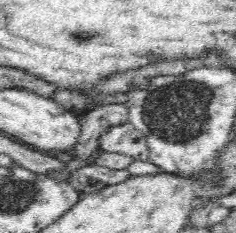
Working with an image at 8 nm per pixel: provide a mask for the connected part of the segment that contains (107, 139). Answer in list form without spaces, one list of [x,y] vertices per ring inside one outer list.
[[[130,122],[112,126],[99,139],[99,150],[132,156],[136,161],[149,161],[149,148],[146,136]]]

